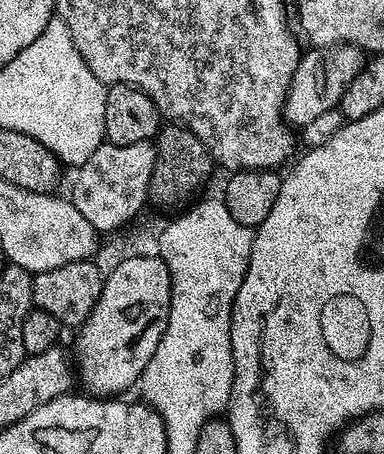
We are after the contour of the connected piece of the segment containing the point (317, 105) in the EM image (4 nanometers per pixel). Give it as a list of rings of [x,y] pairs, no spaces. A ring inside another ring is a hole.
[[[338,43],[334,47],[314,47],[301,54],[298,69],[294,69],[294,77],[290,81],[288,96],[282,112],[283,122],[296,129],[303,129],[314,121],[314,117],[327,111],[339,108],[342,93],[346,93],[346,85],[358,77],[366,62],[365,52],[349,43]]]

